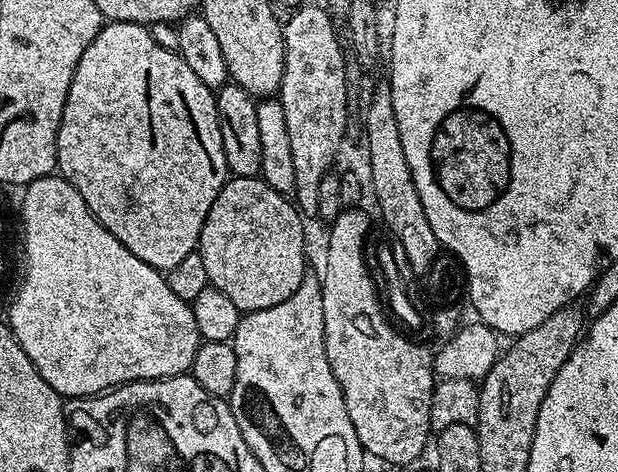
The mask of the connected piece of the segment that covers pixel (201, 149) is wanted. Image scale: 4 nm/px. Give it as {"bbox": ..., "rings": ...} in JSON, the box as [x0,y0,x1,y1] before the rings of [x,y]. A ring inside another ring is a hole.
{"bbox":[55,22,229,274],"rings":[[[133,22],[104,23],[103,29],[89,42],[89,46],[81,54],[81,62],[77,62],[77,70],[73,74],[73,82],[69,86],[69,94],[65,98],[65,110],[61,114],[61,126],[57,134],[57,158],[55,159],[58,175],[65,180],[70,180],[72,186],[85,198],[85,206],[141,262],[159,269],[166,274],[177,266],[184,258],[189,258],[191,252],[199,247],[199,235],[201,226],[205,226],[205,218],[209,214],[209,206],[217,202],[217,194],[221,194],[223,185],[229,179],[227,163],[225,162],[225,146],[221,138],[221,126],[219,115],[215,105],[215,92],[185,66],[182,56],[178,52],[165,50],[165,46],[157,46],[153,42],[153,34],[146,24],[134,24]]]}

